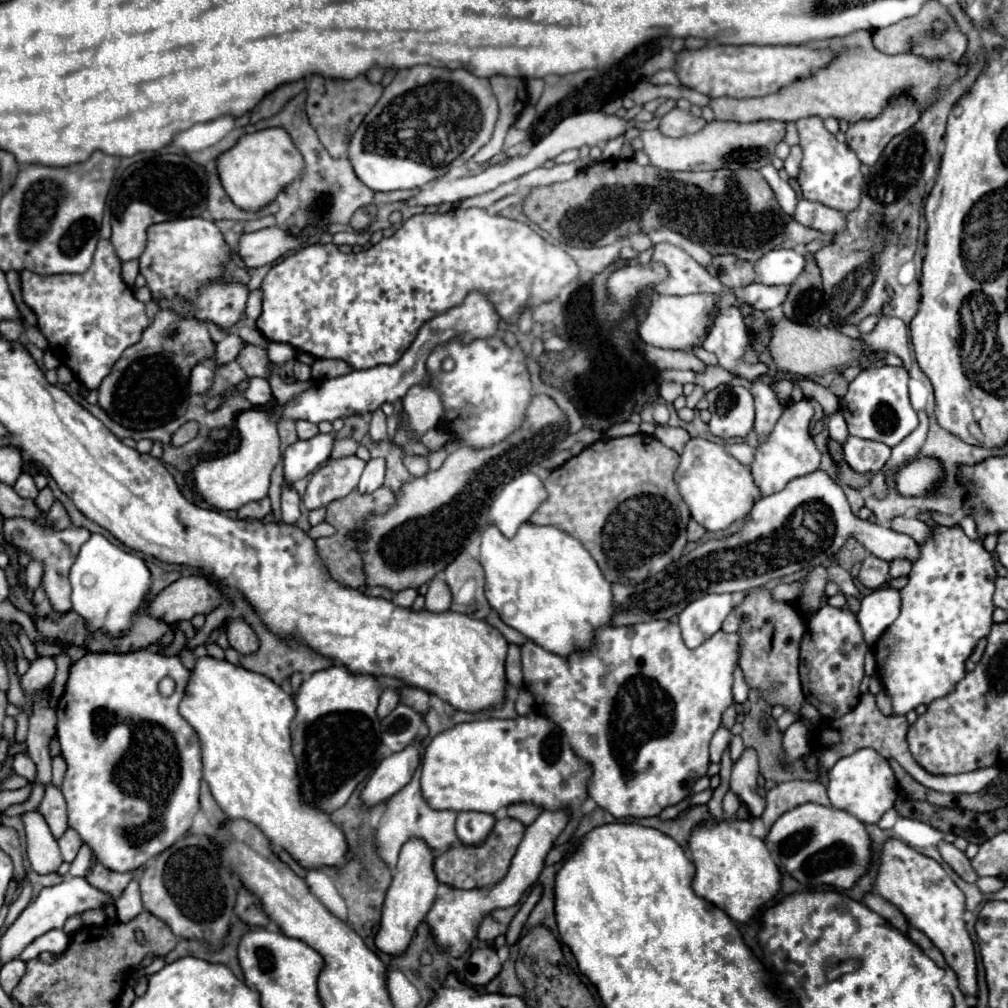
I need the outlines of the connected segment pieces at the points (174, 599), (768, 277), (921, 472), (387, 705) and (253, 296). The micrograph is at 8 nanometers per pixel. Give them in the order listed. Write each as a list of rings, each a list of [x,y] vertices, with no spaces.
[[[200,574],[182,576],[168,588],[164,588],[150,604],[148,612],[154,618],[160,618],[168,624],[176,624],[180,620],[192,620],[196,614],[210,614],[220,606],[218,588]]]
[[[770,250],[756,262],[756,274],[762,284],[778,286],[778,284],[792,284],[802,270],[806,268],[806,258],[798,250]]]
[[[934,458],[912,460],[896,474],[896,488],[902,496],[926,496],[942,480],[942,466]]]
[[[384,688],[382,696],[380,696],[380,706],[378,706],[378,716],[384,718],[388,716],[396,706],[400,704],[400,694],[396,688]]]
[[[257,289],[248,296],[245,313],[248,317],[257,319],[262,311],[262,292]]]

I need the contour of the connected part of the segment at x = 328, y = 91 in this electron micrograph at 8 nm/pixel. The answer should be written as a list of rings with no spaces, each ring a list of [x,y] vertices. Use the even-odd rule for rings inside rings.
[[[312,76],[306,82],[306,92],[308,92],[306,114],[308,114],[312,128],[318,132],[318,138],[326,146],[330,156],[342,158],[342,156],[346,156],[346,150],[348,150],[348,130],[352,134],[362,124],[362,118],[378,102],[378,98],[382,94],[382,86],[370,84],[368,80],[364,80],[364,76],[358,76],[358,78],[350,80],[350,94],[348,94],[346,80],[334,80],[334,86],[332,86],[330,78]],[[364,90],[366,90],[366,94],[364,94]],[[364,102],[366,102],[366,108],[364,108]]]

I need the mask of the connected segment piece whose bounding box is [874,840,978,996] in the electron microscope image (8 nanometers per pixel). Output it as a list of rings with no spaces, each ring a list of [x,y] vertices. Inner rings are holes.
[[[888,840],[884,844],[874,892],[880,894],[890,904],[894,904],[916,930],[924,932],[934,942],[934,946],[942,952],[948,966],[952,966],[952,970],[956,972],[960,990],[964,994],[976,996],[978,994],[976,952],[964,922],[964,912],[966,912],[964,894],[948,876],[948,872],[936,860],[916,852],[904,842]]]

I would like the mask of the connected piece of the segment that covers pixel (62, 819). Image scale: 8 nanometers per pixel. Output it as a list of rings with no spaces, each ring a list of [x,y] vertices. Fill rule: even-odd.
[[[48,786],[46,788],[46,794],[42,798],[42,802],[38,804],[36,808],[38,814],[42,814],[42,818],[46,820],[52,836],[58,840],[68,824],[66,824],[66,802],[64,802],[64,796],[60,794],[60,790],[56,786]]]

